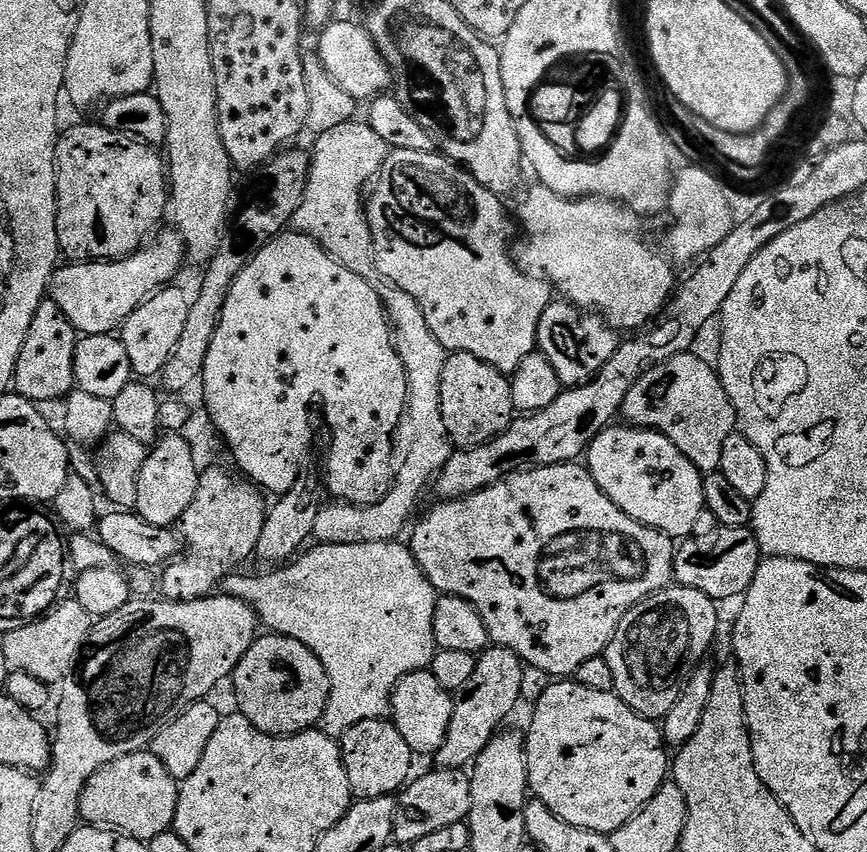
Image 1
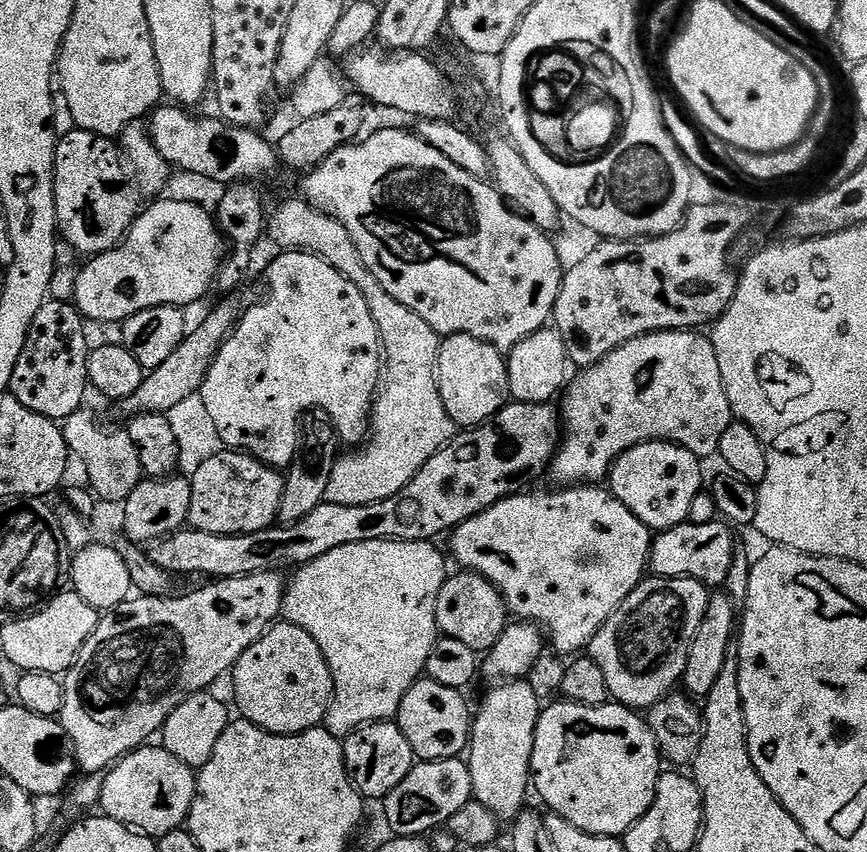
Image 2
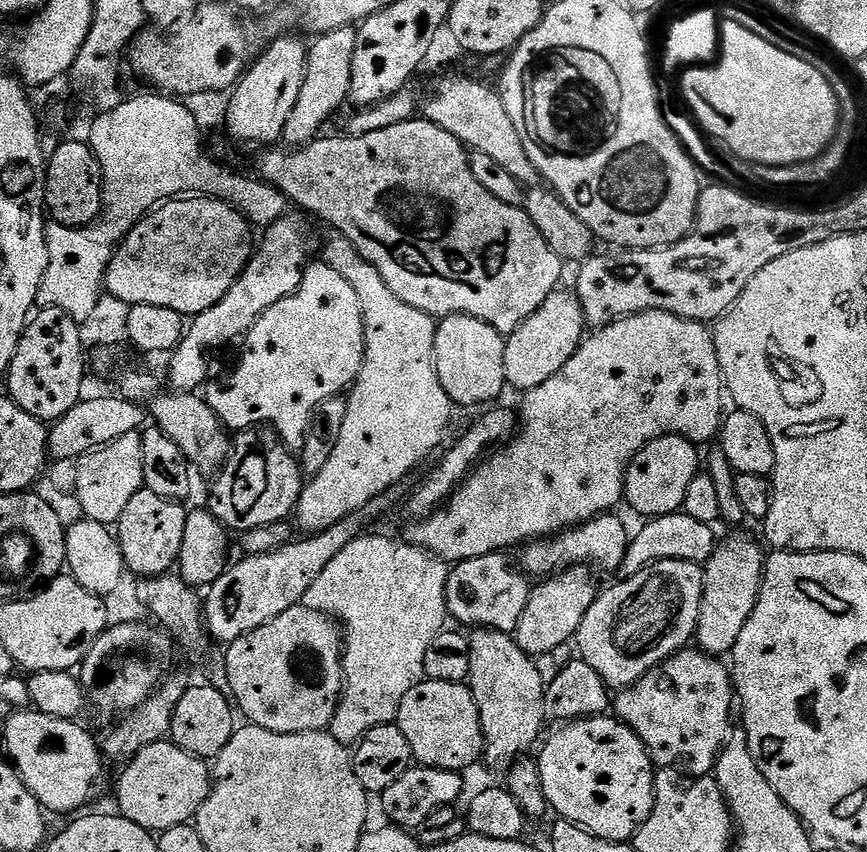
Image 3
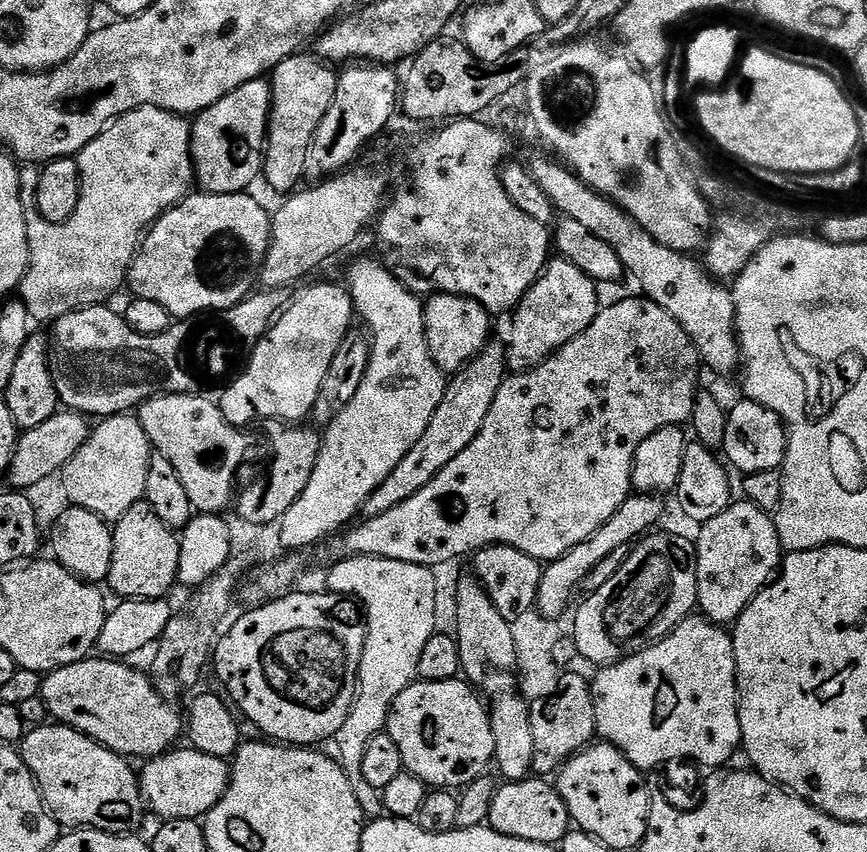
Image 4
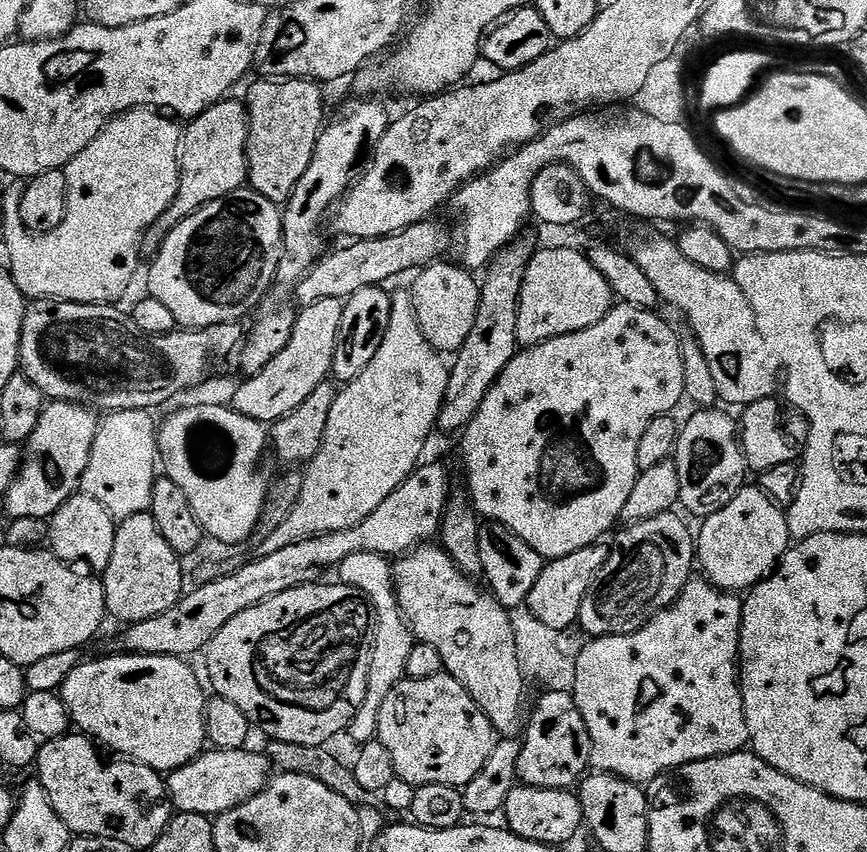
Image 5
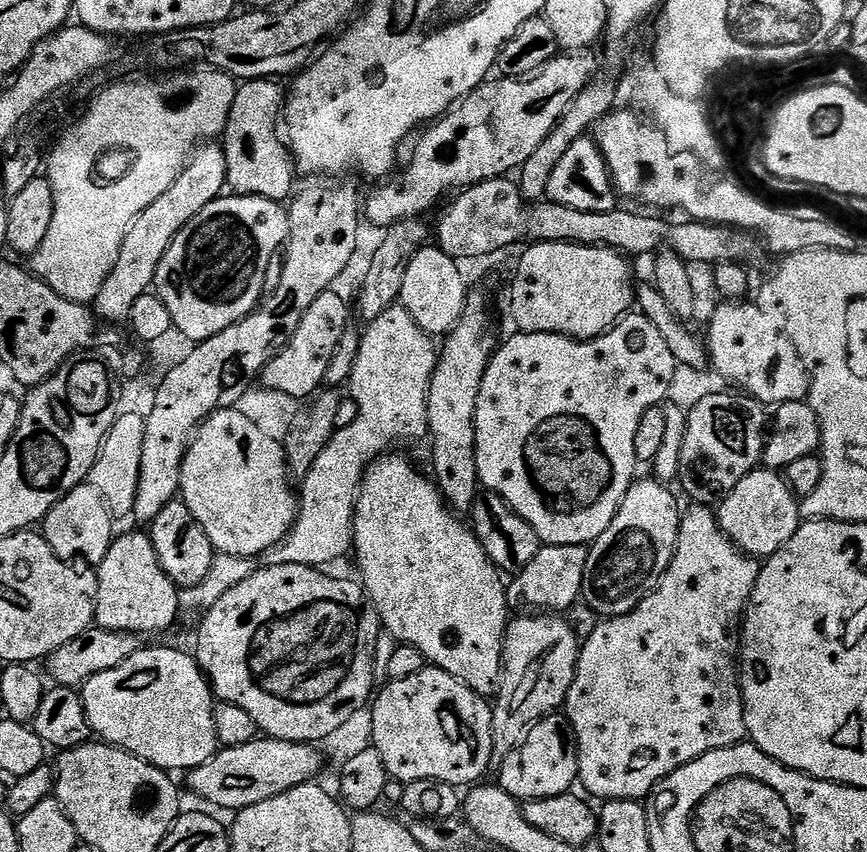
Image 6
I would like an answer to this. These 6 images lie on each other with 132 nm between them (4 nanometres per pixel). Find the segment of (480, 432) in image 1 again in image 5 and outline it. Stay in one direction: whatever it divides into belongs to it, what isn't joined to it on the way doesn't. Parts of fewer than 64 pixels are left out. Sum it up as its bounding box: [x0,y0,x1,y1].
[410,262,480,354]

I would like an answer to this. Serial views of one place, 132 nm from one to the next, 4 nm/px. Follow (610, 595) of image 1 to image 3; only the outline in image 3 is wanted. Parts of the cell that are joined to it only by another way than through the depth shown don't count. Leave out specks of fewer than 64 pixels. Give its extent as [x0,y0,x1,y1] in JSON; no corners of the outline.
[522,514,630,578]

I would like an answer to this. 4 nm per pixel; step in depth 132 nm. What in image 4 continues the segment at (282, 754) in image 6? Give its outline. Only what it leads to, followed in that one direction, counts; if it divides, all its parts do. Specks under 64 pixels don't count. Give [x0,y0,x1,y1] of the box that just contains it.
[139,746,230,821]

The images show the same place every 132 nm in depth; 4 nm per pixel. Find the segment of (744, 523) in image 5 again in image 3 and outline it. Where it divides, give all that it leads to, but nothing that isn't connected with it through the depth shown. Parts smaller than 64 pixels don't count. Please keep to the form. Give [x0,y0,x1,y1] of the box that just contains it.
[694,536,766,658]

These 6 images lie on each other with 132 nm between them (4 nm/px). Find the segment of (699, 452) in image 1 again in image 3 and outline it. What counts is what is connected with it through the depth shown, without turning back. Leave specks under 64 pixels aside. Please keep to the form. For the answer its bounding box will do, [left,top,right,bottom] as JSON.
[407,310,722,562]

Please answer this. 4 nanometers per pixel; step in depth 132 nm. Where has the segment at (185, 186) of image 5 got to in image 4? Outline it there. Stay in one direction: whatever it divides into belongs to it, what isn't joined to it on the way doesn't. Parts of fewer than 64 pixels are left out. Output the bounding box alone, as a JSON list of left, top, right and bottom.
[191,79,272,196]

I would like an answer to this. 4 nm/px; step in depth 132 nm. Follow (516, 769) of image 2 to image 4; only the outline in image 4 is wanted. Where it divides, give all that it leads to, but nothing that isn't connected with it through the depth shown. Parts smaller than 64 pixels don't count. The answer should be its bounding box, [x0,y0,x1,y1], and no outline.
[456,574,516,686]

